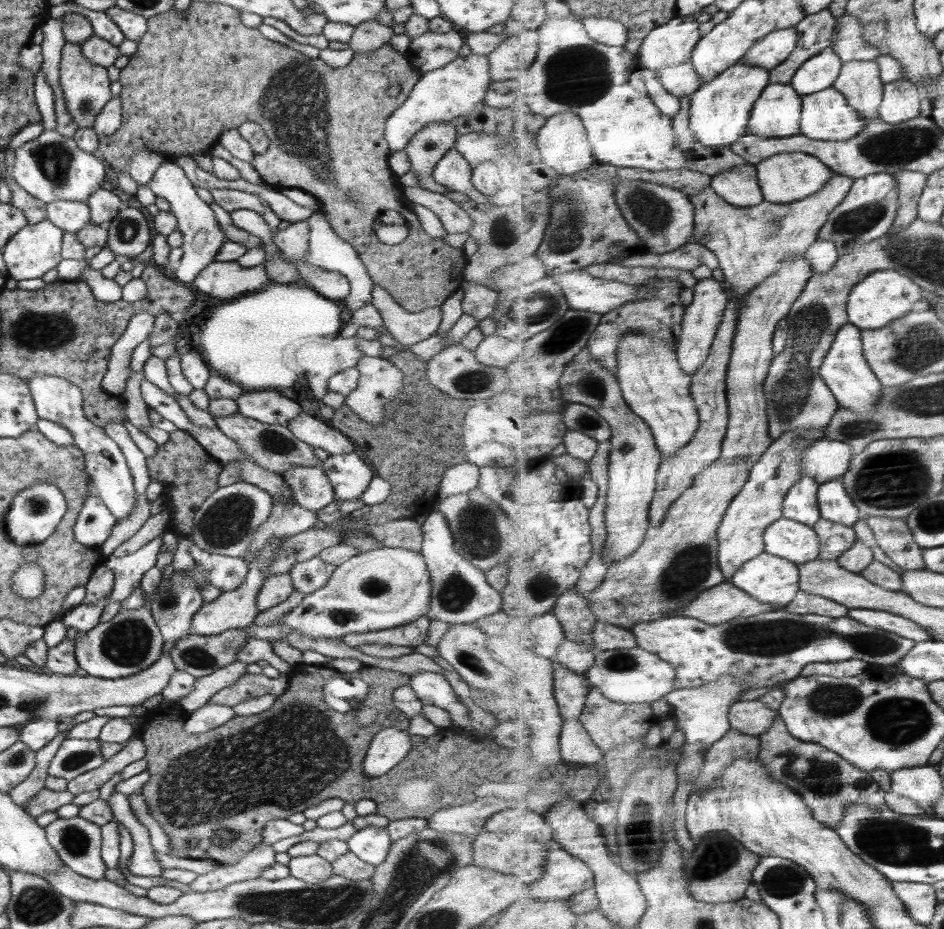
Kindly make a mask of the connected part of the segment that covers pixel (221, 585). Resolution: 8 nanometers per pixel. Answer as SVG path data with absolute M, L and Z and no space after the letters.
M196 543L188 547L188 552L193 562L203 568L207 582L222 591L236 590L248 574L248 564L244 559L209 553Z

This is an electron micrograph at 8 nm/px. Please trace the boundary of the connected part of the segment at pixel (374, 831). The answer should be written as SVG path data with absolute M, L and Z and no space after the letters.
M370 826L358 829L346 845L349 852L358 856L359 860L376 868L386 861L392 840L385 828Z

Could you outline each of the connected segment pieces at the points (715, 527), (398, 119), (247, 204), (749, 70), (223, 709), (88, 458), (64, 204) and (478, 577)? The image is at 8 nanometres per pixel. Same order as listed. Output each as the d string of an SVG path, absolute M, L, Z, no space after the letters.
M758 456L738 458L735 462L725 462L721 458L708 471L697 477L694 487L673 504L662 526L652 527L646 542L631 557L610 568L602 586L592 592L589 601L593 611L597 613L599 622L608 622L633 630L642 622L655 622L667 618L671 612L690 606L702 593L727 581L721 569L719 556L721 526L733 500L750 482L758 460Z
M482 54L458 56L442 68L421 74L408 98L387 118L384 137L390 152L405 150L410 138L429 122L451 121L472 111L483 101L491 82L489 60Z
M213 188L210 192L212 193L213 201L224 210L230 213L240 208L253 210L264 217L273 235L279 231L277 226L282 220L270 210L270 207L265 207L264 204L262 204L262 198L258 195L235 189Z
M738 61L710 84L704 84L693 94L691 127L700 144L712 147L726 147L738 143L750 132L749 124L754 107L762 93L772 83L771 70Z
M206 703L198 710L187 715L185 719L185 731L187 734L203 734L203 732L222 726L235 715L233 707Z
M31 371L27 383L38 419L62 425L72 433L73 445L83 452L84 470L88 474L88 484L91 490L98 493L117 521L126 518L137 505L134 477L132 477L125 456L116 442L104 432L103 427L86 420L86 416L82 412L81 391L68 380L58 376L44 375L41 371Z
M56 200L47 204L45 219L64 233L77 232L90 223L90 207L86 202L77 200Z
M432 511L421 524L423 541L421 551L428 567L431 582L430 610L426 617L456 624L467 624L490 616L501 610L501 593L494 590L485 579L485 571L476 568L468 559L458 553L445 516L440 511Z

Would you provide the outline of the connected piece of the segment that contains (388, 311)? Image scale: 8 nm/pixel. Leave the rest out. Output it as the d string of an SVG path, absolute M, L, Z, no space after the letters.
M374 283L371 303L381 314L387 332L402 345L418 344L438 331L444 308L433 306L413 313L404 310L390 293Z

